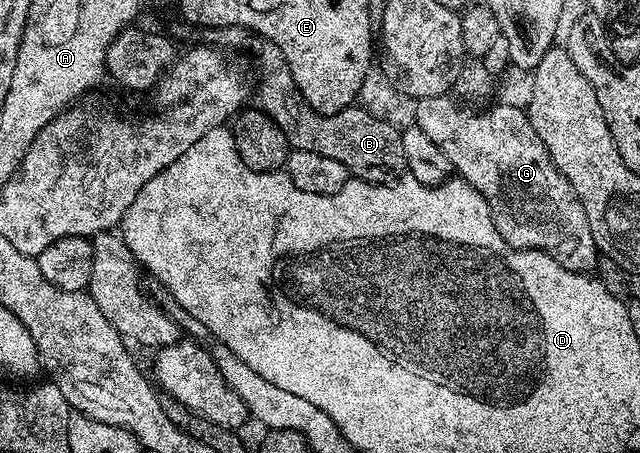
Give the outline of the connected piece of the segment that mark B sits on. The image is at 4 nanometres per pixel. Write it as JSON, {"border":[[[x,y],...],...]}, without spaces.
{"border":[[[226,26],[225,28],[205,28],[202,35],[204,35],[203,43],[208,46],[215,46],[221,50],[232,50],[228,48],[249,48],[250,51],[256,55],[256,68],[260,71],[260,85],[255,85],[254,88],[254,100],[258,105],[261,112],[265,112],[269,118],[272,119],[273,124],[283,132],[284,137],[288,139],[289,149],[296,149],[298,151],[310,151],[315,154],[322,154],[323,157],[327,157],[333,160],[334,163],[342,163],[344,167],[348,168],[349,173],[357,180],[365,180],[367,184],[395,184],[401,176],[408,172],[408,163],[406,162],[406,150],[402,150],[402,138],[400,137],[401,129],[395,128],[389,122],[383,121],[382,118],[376,118],[375,116],[368,114],[366,110],[362,110],[355,106],[350,108],[343,108],[341,112],[335,112],[329,116],[323,116],[318,110],[314,110],[310,106],[310,102],[306,102],[306,98],[302,98],[302,94],[298,90],[298,86],[294,82],[292,77],[292,67],[288,65],[288,59],[282,54],[282,50],[278,50],[278,46],[274,46],[274,42],[269,36],[257,36],[254,35],[249,28],[243,28],[242,26]]]}

